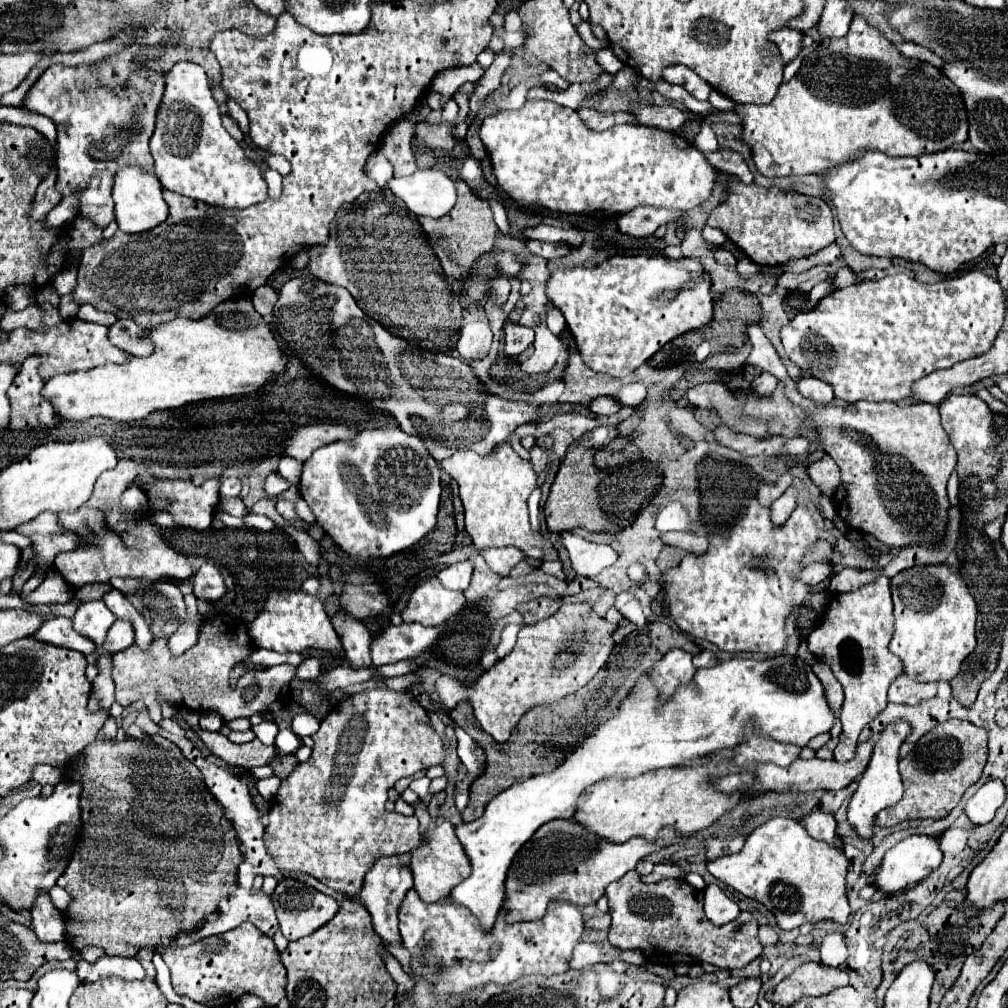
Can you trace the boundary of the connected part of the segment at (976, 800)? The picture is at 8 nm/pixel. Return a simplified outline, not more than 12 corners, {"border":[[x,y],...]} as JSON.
{"border":[[988,780],[964,812],[974,824],[988,824],[1006,800],[1002,780]]}

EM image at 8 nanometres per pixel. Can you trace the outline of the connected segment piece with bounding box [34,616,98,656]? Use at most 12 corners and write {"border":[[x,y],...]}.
{"border":[[64,616],[48,620],[36,640],[94,654],[98,646]]}

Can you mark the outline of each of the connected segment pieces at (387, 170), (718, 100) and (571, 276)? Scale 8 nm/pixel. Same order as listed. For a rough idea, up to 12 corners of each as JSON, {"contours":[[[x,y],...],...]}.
{"contours":[[[382,152],[370,154],[364,174],[380,188],[392,178],[392,164]],[[713,90],[708,98],[712,107],[732,111],[735,103]],[[696,258],[558,270],[582,362],[628,376],[714,318]]]}

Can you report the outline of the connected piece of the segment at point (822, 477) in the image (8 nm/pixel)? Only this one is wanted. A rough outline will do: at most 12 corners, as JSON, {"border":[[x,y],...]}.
{"border":[[828,454],[808,466],[826,496],[840,486],[840,470]]}

